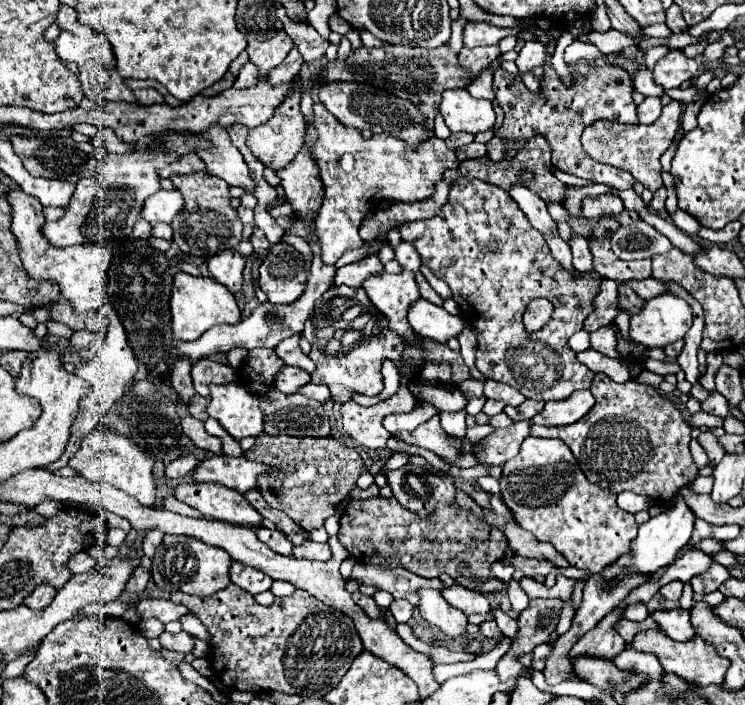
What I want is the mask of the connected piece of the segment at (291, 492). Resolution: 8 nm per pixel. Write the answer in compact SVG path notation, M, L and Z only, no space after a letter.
M261 433L245 457L265 465L277 465L281 469L281 473L273 477L263 477L259 485L263 489L259 491L271 507L287 513L307 531L323 527L325 519L335 513L333 499L345 499L353 489L355 479L363 473L361 455L333 437L271 437Z

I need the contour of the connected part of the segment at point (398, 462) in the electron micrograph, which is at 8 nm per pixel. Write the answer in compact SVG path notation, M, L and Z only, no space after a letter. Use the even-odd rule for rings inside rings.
M393 453L393 455L389 457L389 461L383 465L381 473L393 471L393 469L397 469L397 467L403 467L407 461L409 461L409 455L407 455L407 453Z

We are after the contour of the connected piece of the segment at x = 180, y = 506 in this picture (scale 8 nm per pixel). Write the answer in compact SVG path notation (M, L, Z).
M167 495L167 497L163 497L163 507L169 509L169 511L175 511L175 513L181 513L181 515L189 515L189 517L203 517L201 513L197 513L197 511L191 509L189 505L181 503L175 495Z

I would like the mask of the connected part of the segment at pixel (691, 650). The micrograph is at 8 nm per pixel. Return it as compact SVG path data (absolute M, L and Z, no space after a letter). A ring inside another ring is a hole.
M649 629L649 631L639 633L629 647L637 649L637 651L655 653L659 657L665 673L673 673L693 687L707 687L713 683L721 683L725 677L725 671L729 667L729 659L717 655L717 651L711 645L705 645L705 641L701 641L699 637L691 637L689 641L673 641L671 637L665 637L665 633L661 633L659 629Z

